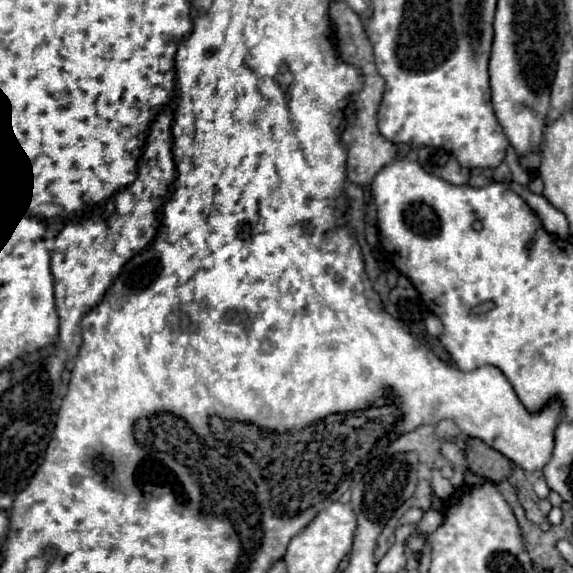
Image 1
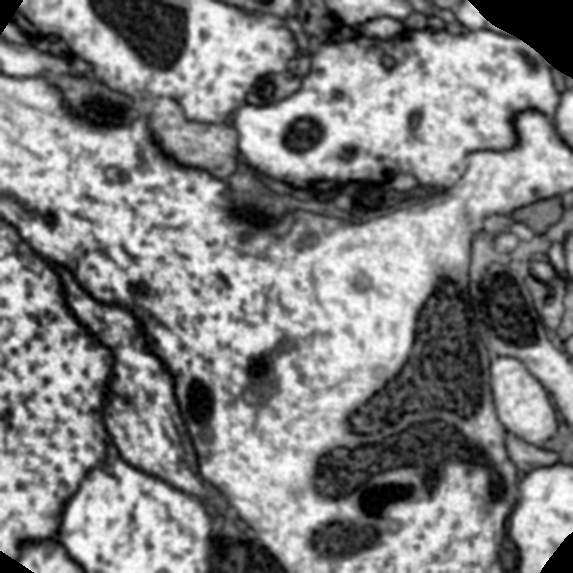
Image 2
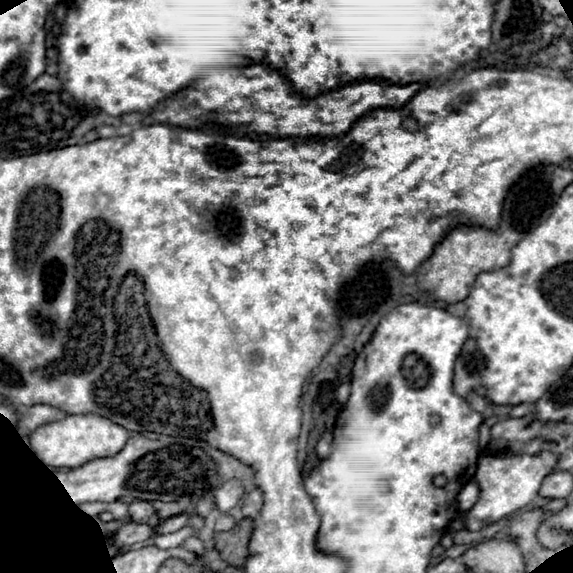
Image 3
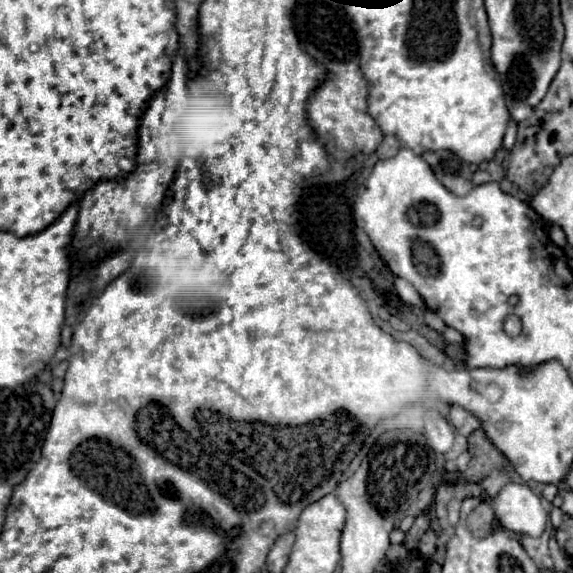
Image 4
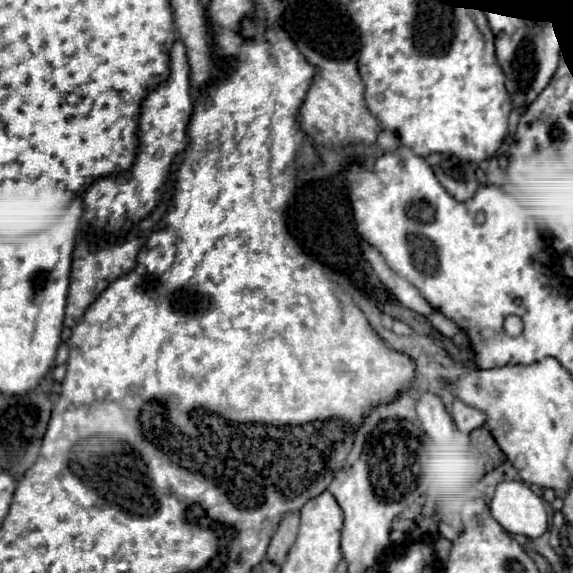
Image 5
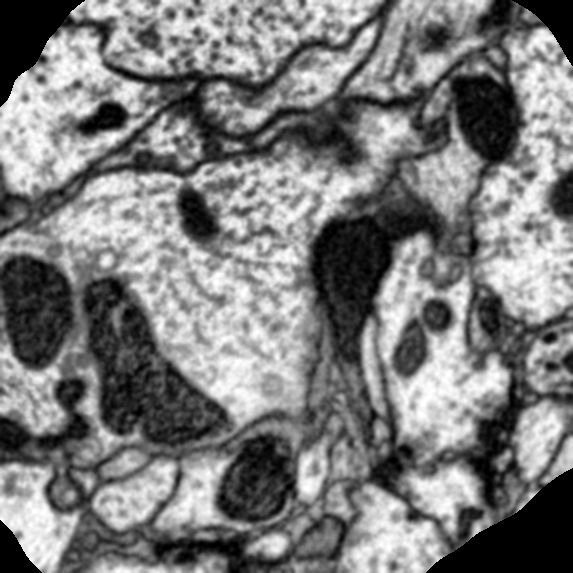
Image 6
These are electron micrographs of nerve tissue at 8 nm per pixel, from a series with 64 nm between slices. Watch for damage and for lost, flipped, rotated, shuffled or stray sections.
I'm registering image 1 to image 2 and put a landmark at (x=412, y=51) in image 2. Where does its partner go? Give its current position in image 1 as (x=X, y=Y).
(x=552, y=263)

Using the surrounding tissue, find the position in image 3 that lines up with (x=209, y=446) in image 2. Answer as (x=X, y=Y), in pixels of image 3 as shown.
(x=180, y=145)

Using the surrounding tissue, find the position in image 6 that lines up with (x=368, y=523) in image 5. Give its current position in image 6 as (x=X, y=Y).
(x=188, y=516)

